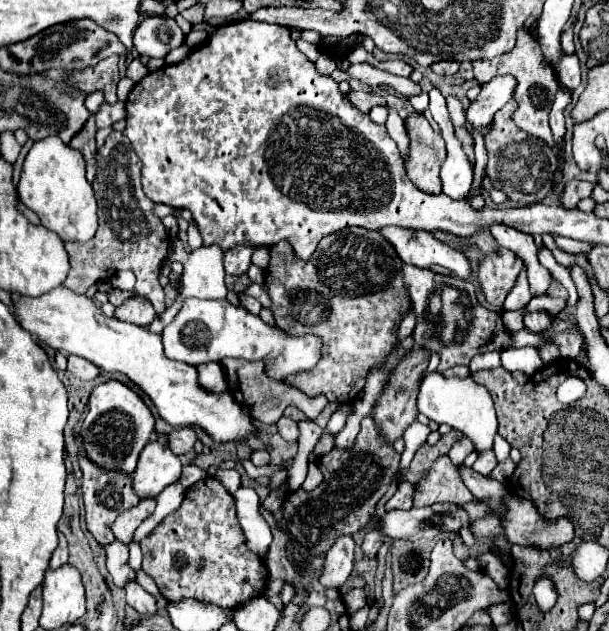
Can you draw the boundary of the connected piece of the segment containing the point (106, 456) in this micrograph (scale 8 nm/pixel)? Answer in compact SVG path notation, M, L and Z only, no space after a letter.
M110 379L92 389L88 397L88 411L80 421L78 431L84 443L84 455L92 463L102 469L114 469L132 475L138 455L154 431L154 415L130 387Z

